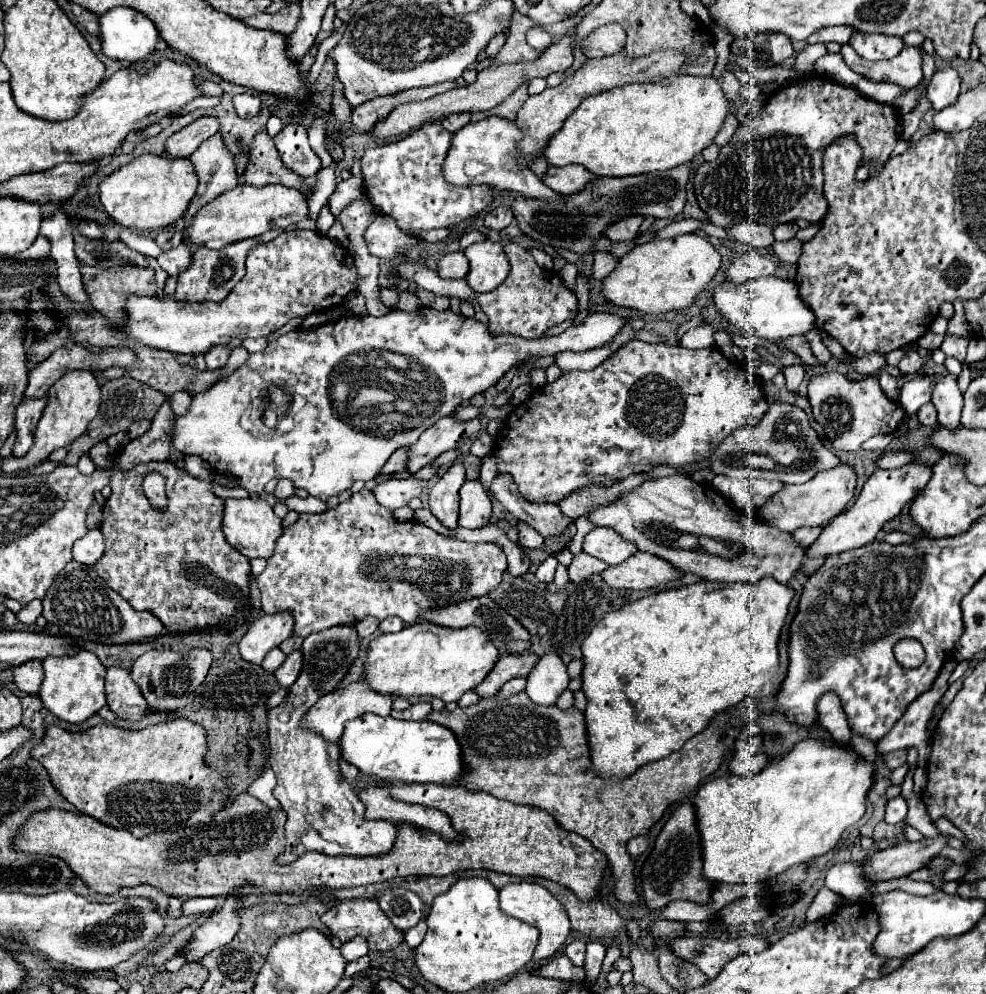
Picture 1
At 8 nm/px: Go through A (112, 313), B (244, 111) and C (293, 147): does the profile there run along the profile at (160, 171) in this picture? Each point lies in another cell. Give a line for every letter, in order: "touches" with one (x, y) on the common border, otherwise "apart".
A: apart
B: apart
C: apart

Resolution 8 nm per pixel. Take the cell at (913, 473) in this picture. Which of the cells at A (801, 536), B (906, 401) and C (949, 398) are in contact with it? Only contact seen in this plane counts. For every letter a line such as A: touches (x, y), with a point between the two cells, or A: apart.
A: touches (817, 537)
B: apart
C: apart

